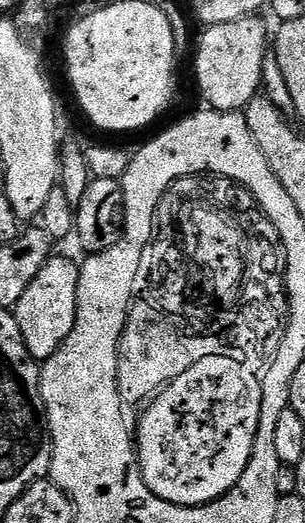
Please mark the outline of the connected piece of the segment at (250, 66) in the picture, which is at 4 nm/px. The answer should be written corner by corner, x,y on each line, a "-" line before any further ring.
251,17
240,21
228,21
215,27
207,26
198,43
198,52
194,55
194,71
198,74
198,91
206,98
205,106
216,111
241,112
263,90
262,70
268,63
268,35
266,23
262,17

